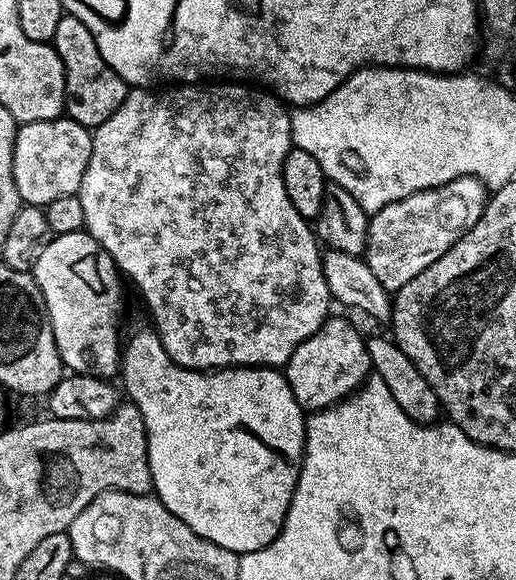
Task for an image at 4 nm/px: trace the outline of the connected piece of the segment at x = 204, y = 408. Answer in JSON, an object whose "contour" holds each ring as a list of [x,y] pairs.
{"contour":[[[155,329],[140,330],[128,343],[122,346],[122,361],[118,366],[119,377],[124,377],[124,390],[129,394],[131,405],[140,409],[148,433],[148,459],[152,473],[152,488],[155,497],[175,518],[182,520],[198,536],[234,552],[253,554],[262,550],[280,535],[284,518],[288,514],[288,505],[294,488],[298,484],[300,463],[304,461],[304,424],[306,411],[300,407],[288,379],[279,369],[270,366],[225,366],[219,370],[185,370],[166,352]]]}

